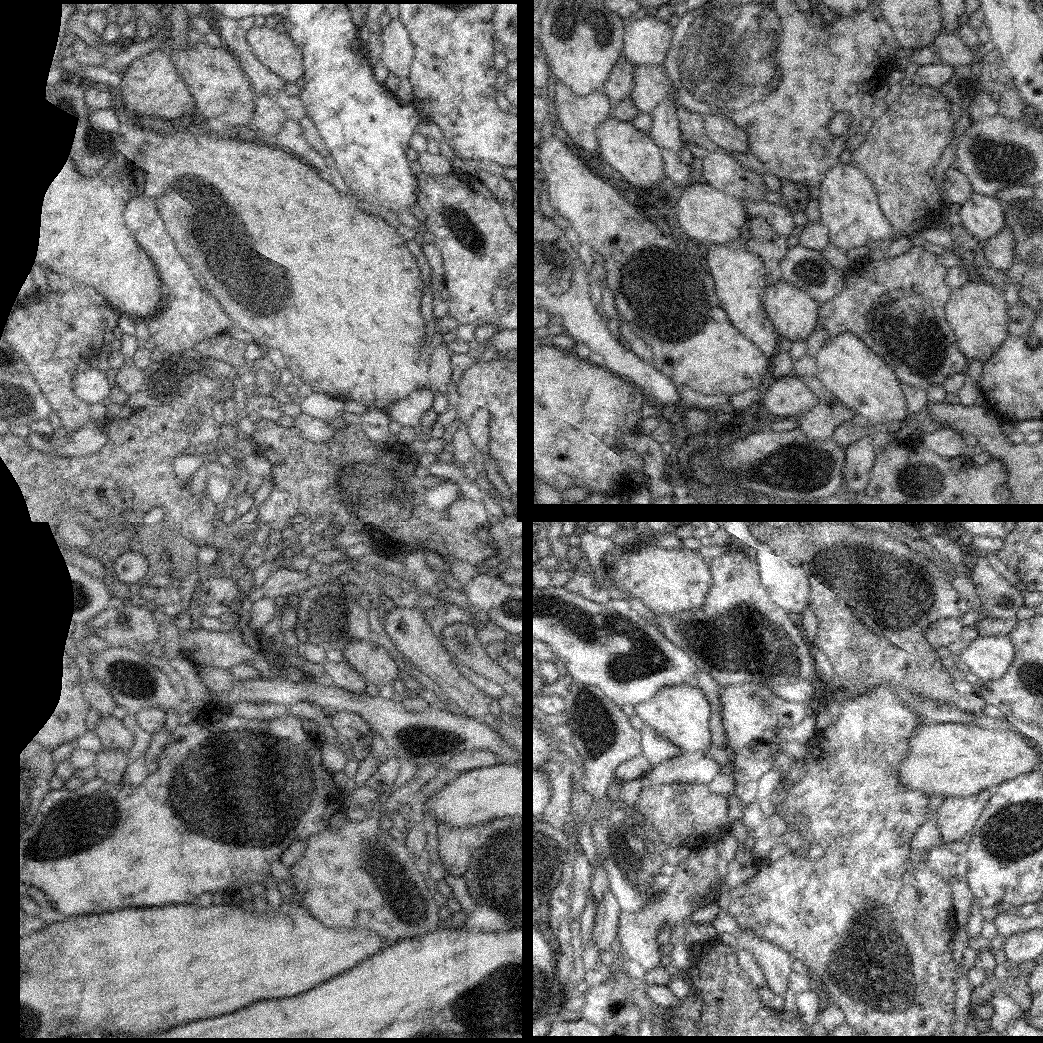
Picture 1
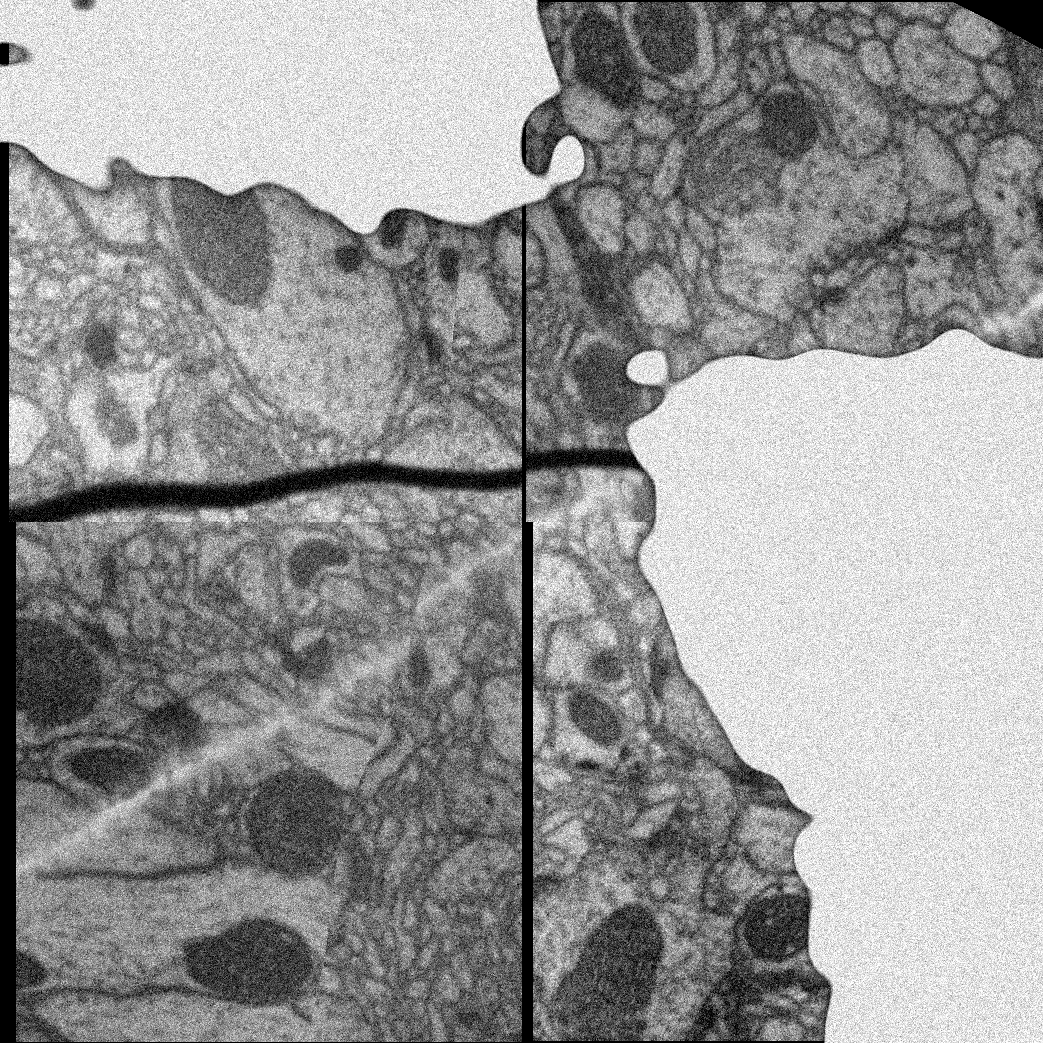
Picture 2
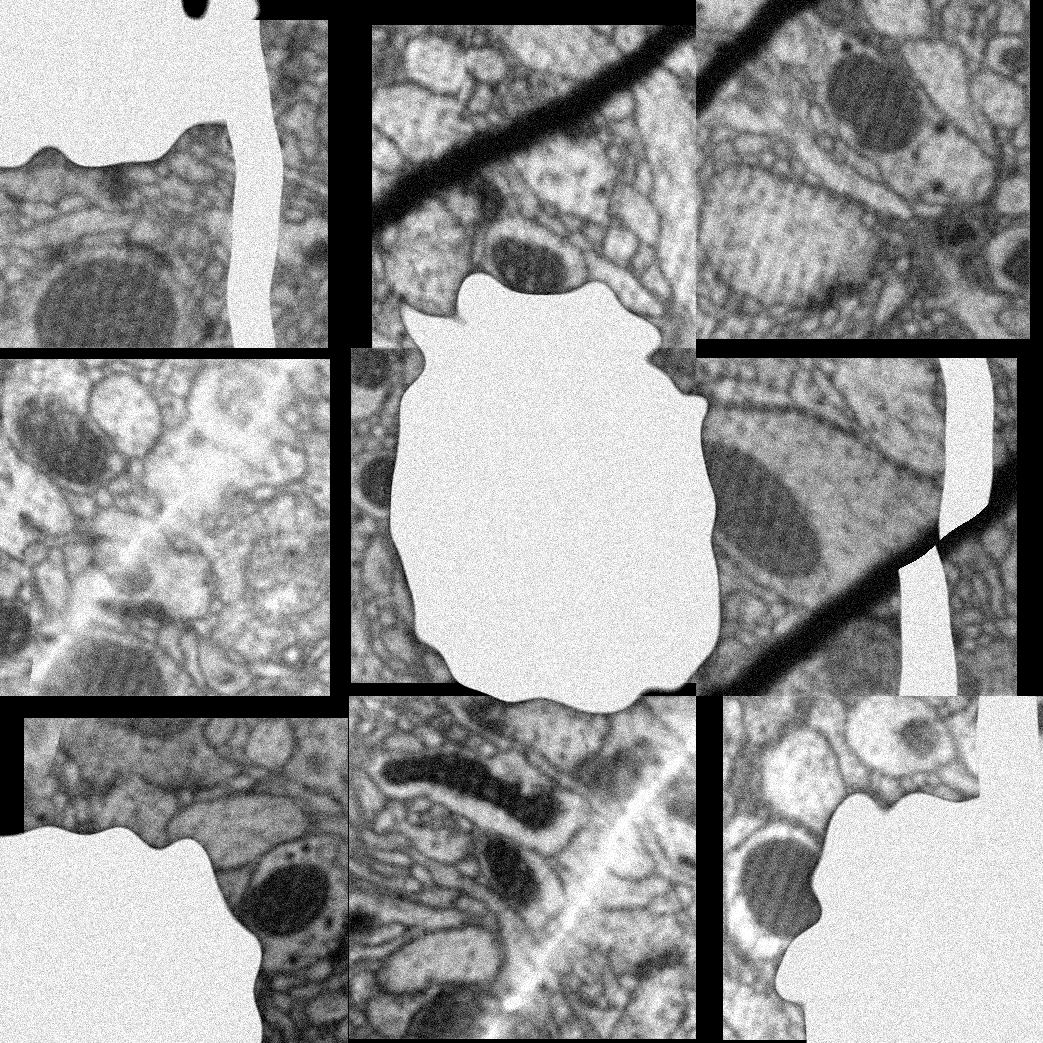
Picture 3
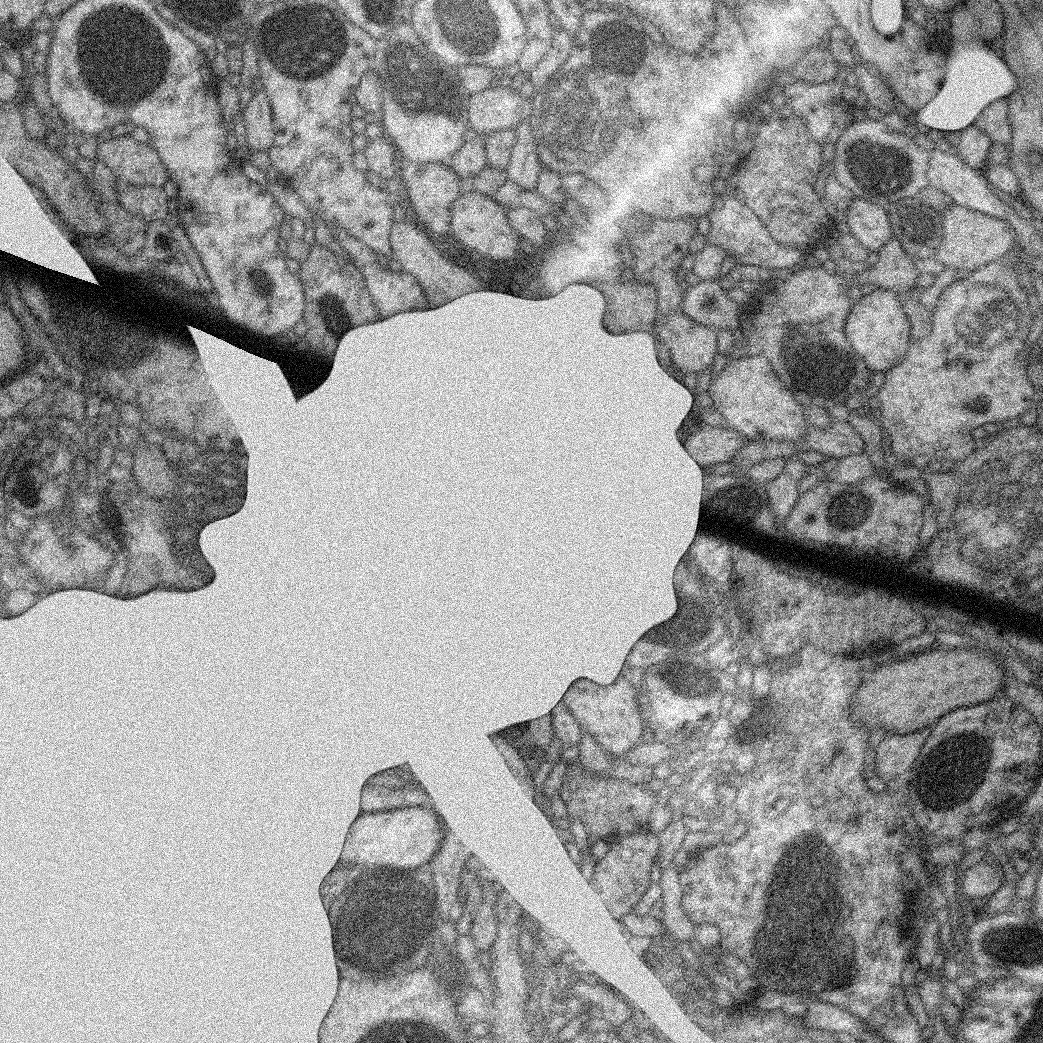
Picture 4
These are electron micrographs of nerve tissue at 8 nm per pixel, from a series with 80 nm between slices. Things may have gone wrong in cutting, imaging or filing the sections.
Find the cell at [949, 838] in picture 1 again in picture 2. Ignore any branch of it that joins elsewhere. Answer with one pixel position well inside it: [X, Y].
[741, 881]

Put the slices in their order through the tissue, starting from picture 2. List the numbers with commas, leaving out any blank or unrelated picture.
2, 4, 3, 1

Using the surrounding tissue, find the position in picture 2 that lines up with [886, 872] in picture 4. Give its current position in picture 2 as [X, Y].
[692, 986]

